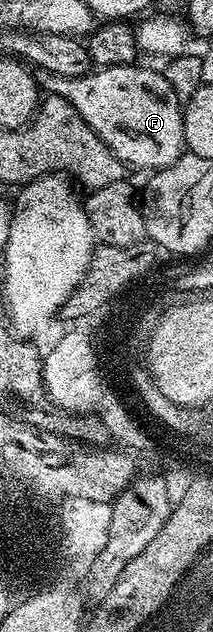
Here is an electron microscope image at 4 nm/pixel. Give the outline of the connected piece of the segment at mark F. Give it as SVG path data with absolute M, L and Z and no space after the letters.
M138 65L98 68L79 78L61 78L58 74L38 68L34 79L38 88L51 95L61 95L75 106L76 111L105 144L130 168L160 169L171 165L186 150L184 139L183 103L160 70Z

